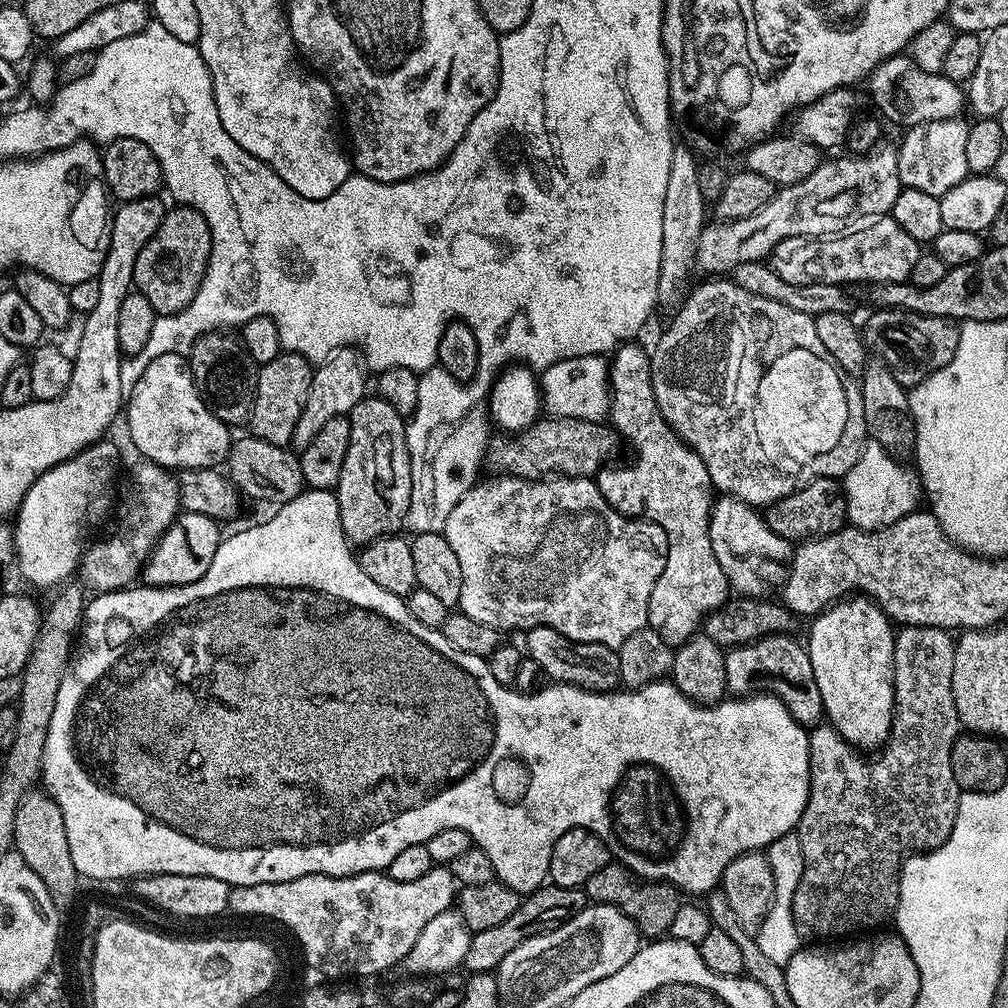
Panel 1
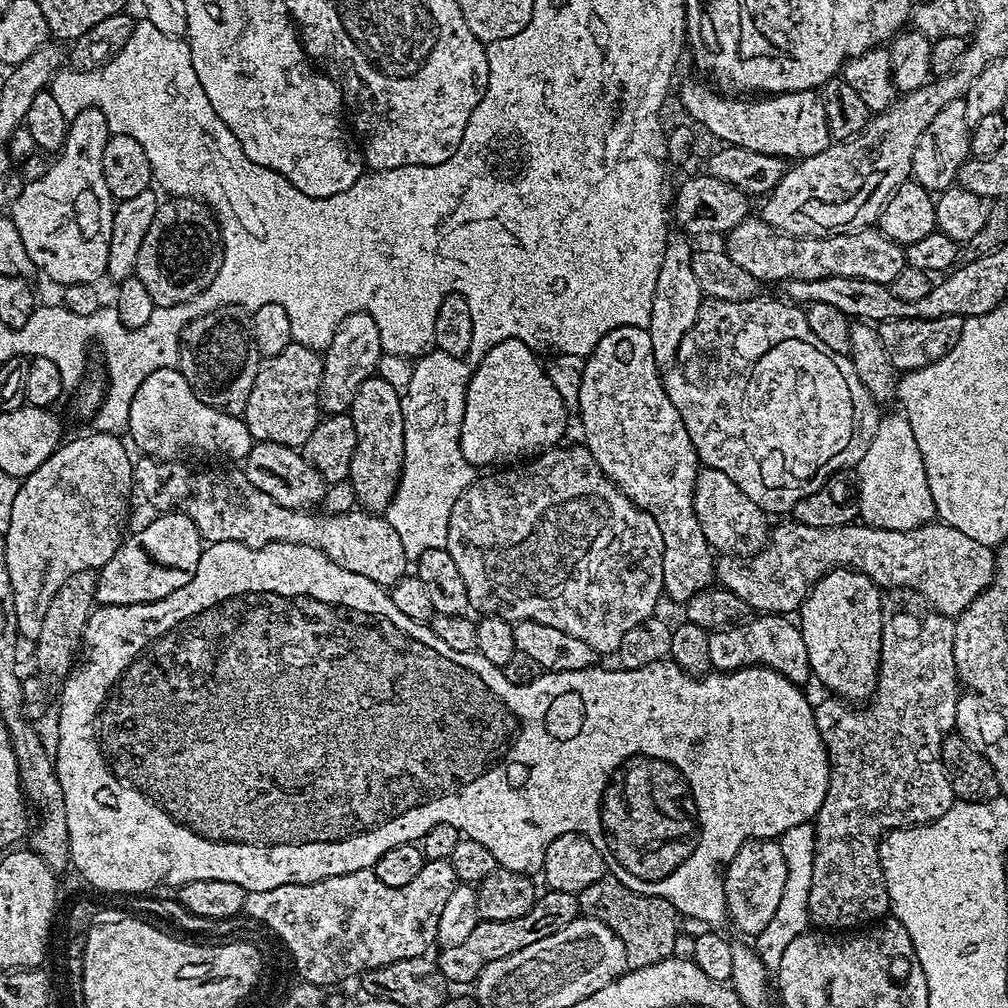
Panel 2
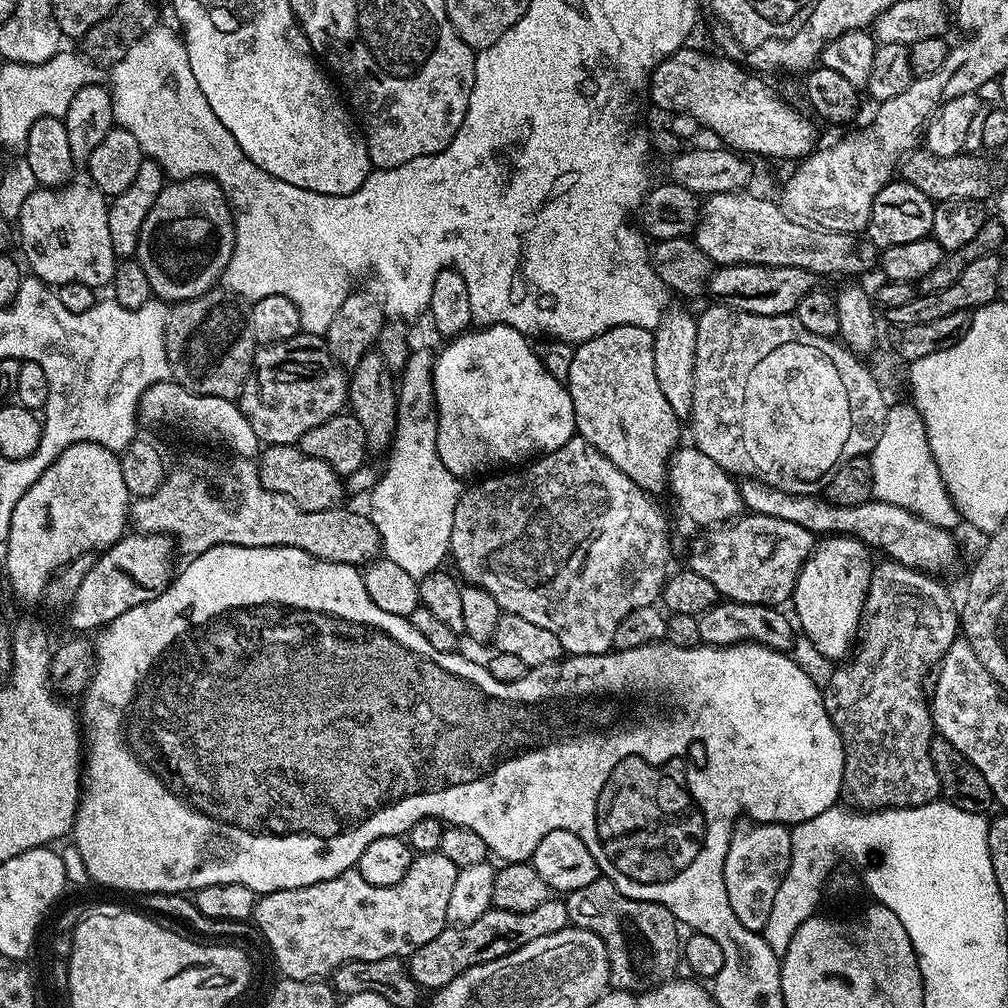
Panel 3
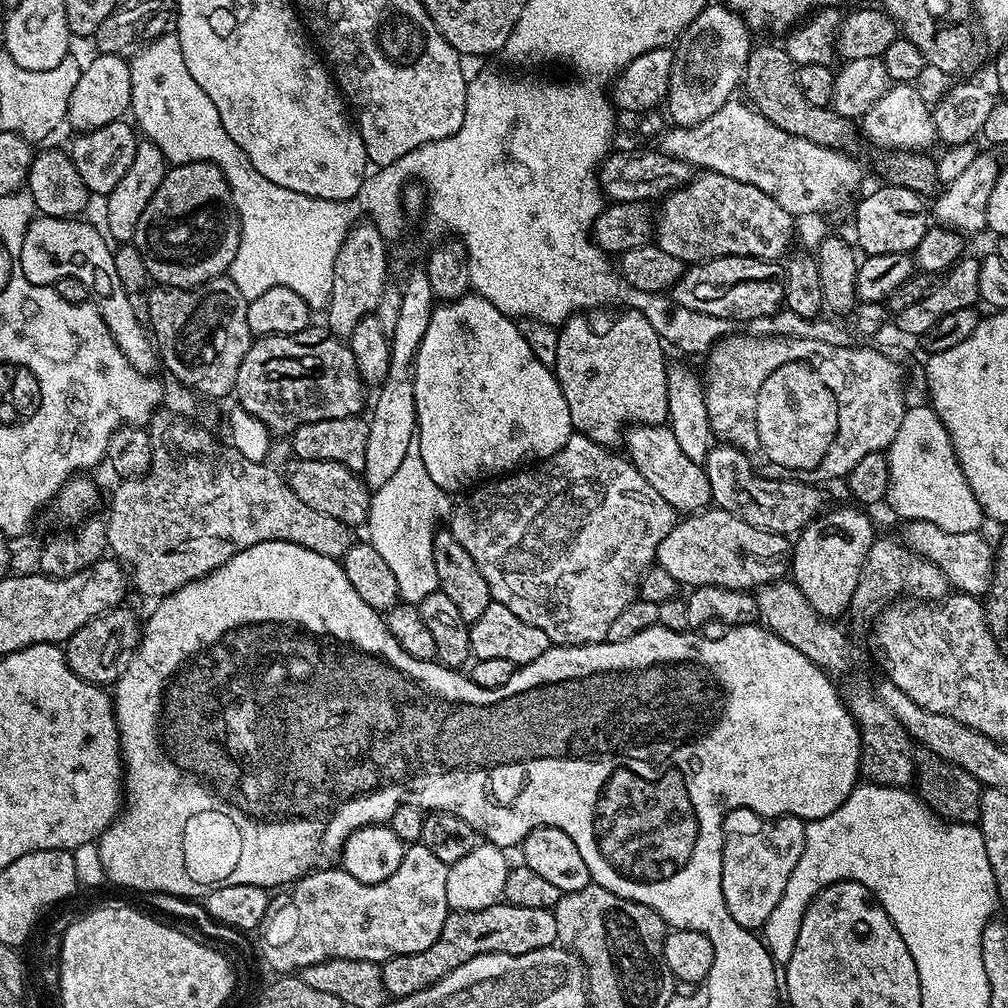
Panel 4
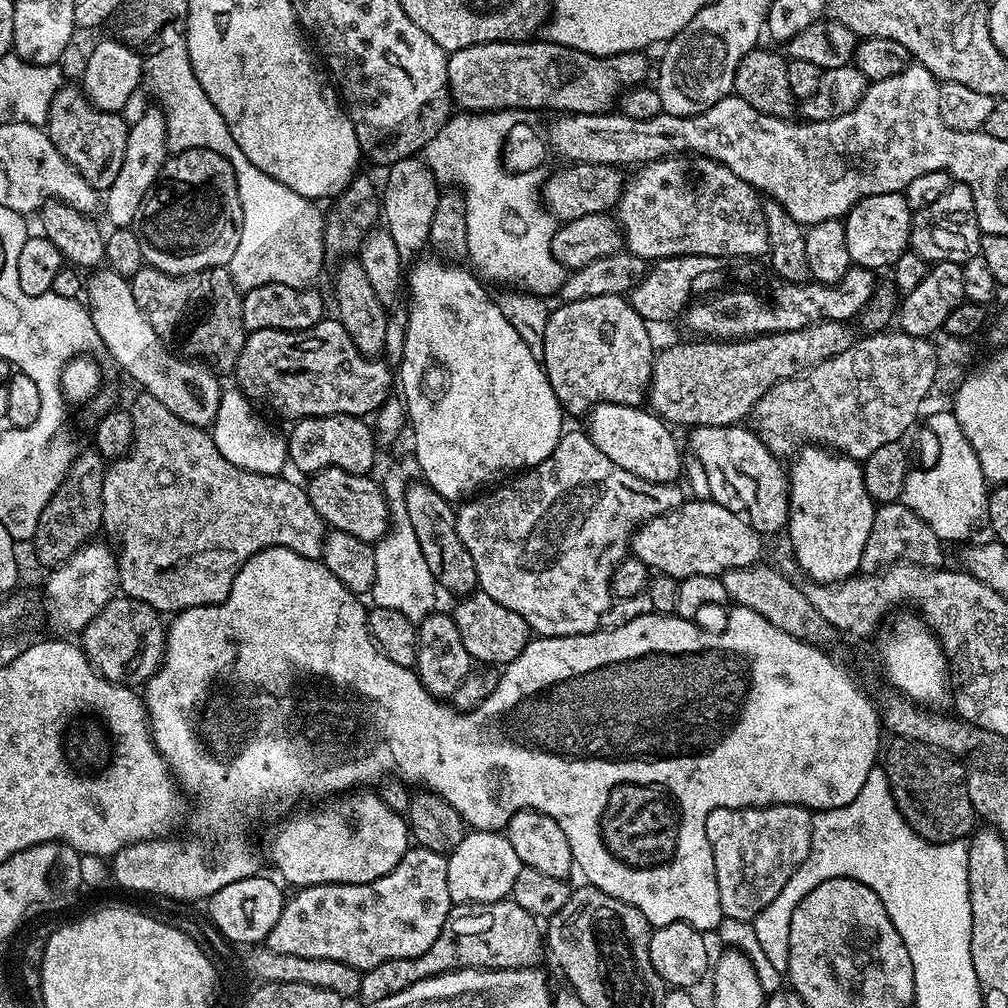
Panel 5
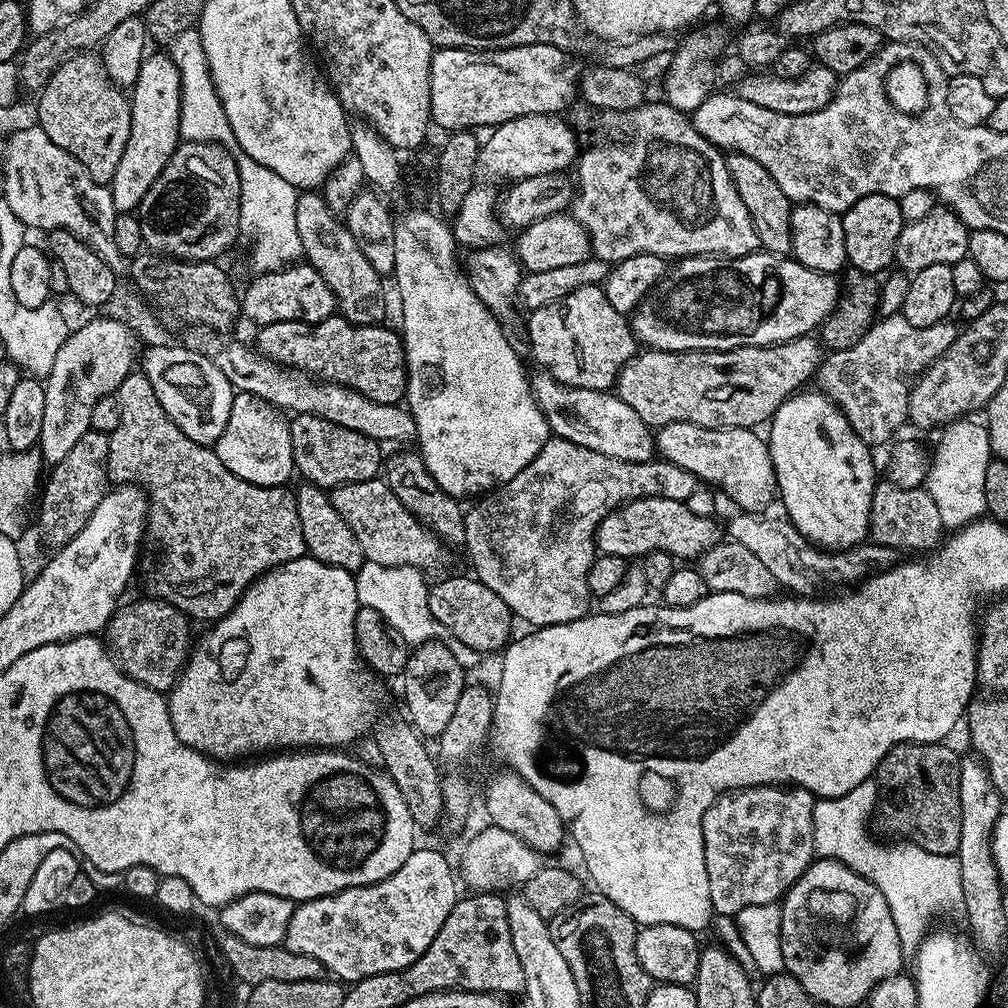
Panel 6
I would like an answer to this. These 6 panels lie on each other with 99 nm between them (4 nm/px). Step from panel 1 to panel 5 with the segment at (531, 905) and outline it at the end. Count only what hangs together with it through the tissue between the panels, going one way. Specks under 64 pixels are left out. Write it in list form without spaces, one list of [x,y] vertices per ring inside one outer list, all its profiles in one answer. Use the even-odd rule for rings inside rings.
[[[510,898],[485,904],[453,904],[430,950],[414,958],[394,958],[390,962],[382,962],[361,975],[359,1003],[370,1006],[374,1002],[382,1002],[382,998],[390,998],[390,994],[398,994],[406,990],[406,986],[414,986],[414,982],[422,982],[426,978],[441,976],[447,972],[457,972],[460,968],[531,968],[537,963],[540,948],[542,952],[542,928],[536,924],[539,924],[537,917],[522,910],[522,906],[518,906]]]

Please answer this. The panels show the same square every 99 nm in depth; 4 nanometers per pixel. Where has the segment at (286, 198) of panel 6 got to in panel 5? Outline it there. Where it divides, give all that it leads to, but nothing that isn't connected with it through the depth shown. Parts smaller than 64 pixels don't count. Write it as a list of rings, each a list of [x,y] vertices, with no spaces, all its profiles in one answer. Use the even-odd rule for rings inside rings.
[[[183,39],[176,40],[173,44],[161,43],[156,53],[149,60],[143,61],[144,78],[143,83],[152,91],[153,101],[164,111],[166,118],[166,134],[168,135],[168,151],[175,154],[205,148],[214,150],[214,154],[222,154],[234,166],[234,178],[238,182],[238,198],[242,202],[242,234],[238,238],[238,250],[234,250],[234,258],[226,265],[232,281],[241,290],[266,286],[267,284],[281,284],[282,286],[294,286],[295,288],[306,288],[315,285],[320,276],[320,267],[326,261],[324,247],[324,222],[325,213],[319,212],[317,201],[307,200],[302,194],[294,194],[290,186],[282,186],[270,174],[262,174],[250,158],[242,150],[238,150],[238,142],[230,134],[222,114],[214,110],[214,102],[206,98],[206,90],[198,82],[194,70],[190,66],[190,54],[187,43]]]

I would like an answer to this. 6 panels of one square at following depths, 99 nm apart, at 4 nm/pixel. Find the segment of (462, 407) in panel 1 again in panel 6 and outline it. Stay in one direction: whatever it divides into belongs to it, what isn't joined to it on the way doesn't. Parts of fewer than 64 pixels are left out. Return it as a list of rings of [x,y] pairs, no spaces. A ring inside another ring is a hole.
[[[365,562],[355,572],[356,593],[362,608],[378,610],[382,618],[410,646],[425,644],[431,640],[439,640],[442,636],[440,623],[430,614],[428,601],[429,581],[424,581],[425,573],[418,568],[383,568],[377,564]]]

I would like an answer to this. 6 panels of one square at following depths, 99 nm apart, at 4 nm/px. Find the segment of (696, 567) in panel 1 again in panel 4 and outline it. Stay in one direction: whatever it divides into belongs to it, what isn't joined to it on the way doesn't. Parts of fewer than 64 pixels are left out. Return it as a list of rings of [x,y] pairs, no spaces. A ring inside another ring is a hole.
[[[631,310],[621,313],[609,328],[604,328],[601,332],[596,332],[595,326],[584,314],[572,316],[558,328],[560,337],[554,371],[566,398],[566,406],[570,406],[570,422],[579,435],[605,446],[619,445],[626,426],[633,422],[664,424],[668,419],[667,382],[670,368],[668,364],[664,365],[666,345],[654,330],[654,326],[646,322],[643,314]]]

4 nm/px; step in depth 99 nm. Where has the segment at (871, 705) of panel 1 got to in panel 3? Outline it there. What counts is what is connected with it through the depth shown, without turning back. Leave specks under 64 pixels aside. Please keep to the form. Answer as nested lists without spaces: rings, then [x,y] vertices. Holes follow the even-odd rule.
[[[825,535],[815,545],[812,555],[802,566],[792,591],[791,607],[796,607],[794,620],[820,656],[840,662],[853,651],[862,631],[864,603],[874,567],[868,545],[853,536]]]

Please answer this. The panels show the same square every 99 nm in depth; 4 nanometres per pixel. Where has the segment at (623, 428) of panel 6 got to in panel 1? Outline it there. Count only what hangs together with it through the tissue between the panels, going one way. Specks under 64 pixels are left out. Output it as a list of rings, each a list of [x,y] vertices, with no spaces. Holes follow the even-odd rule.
[[[737,496],[715,497],[710,514],[710,546],[714,546],[714,558],[718,558],[718,566],[728,575],[728,583],[737,593],[745,596],[759,597],[760,580],[752,568],[744,565],[744,556],[757,556],[760,560],[791,561],[794,551],[793,541],[782,538],[770,530],[763,515],[753,505],[742,502]]]

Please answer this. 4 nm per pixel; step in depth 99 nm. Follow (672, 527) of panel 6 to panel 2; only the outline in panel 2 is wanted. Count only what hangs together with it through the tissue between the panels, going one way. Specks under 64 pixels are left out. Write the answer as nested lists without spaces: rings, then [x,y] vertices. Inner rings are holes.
[[[789,522],[789,524],[780,524],[771,529],[768,543],[764,548],[754,556],[745,557],[735,554],[724,554],[715,561],[714,576],[723,587],[729,588],[734,594],[738,594],[738,598],[742,598],[742,602],[748,605],[749,609],[755,610],[760,614],[792,614],[799,609],[800,605],[808,597],[812,587],[818,583],[827,572],[832,572],[836,568],[852,568],[856,572],[861,572],[870,577],[881,590],[888,590],[888,588],[909,588],[912,592],[917,592],[922,599],[928,603],[927,607],[934,612],[940,612],[944,616],[958,617],[967,610],[970,602],[974,602],[974,598],[978,598],[985,592],[992,584],[992,579],[996,577],[996,552],[993,549],[982,546],[982,542],[974,542],[974,538],[969,538],[968,535],[962,534],[962,530],[954,530],[954,526],[943,522],[933,522],[930,524],[923,524],[914,530],[906,530],[899,532],[898,530],[886,530],[885,528],[872,528],[869,524],[863,522],[853,522],[850,524],[843,524],[842,526],[806,526],[805,524],[798,524]]]

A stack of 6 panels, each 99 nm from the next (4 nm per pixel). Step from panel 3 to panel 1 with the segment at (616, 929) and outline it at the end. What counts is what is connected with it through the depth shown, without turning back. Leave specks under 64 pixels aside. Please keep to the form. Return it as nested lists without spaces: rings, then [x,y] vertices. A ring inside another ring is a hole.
[[[615,862],[602,866],[598,874],[590,874],[590,878],[582,887],[585,897],[591,903],[609,904],[622,910],[622,914],[629,916],[648,938],[663,937],[671,929],[674,914],[678,914],[682,906],[682,893],[673,884],[666,884],[662,880],[643,880],[623,864]]]

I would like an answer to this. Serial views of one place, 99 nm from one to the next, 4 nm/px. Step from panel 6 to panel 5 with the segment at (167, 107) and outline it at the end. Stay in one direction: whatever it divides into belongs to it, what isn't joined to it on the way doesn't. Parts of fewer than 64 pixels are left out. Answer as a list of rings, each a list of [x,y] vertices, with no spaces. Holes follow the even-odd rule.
[[[159,106],[148,108],[135,121],[131,121],[126,138],[126,158],[122,158],[122,167],[114,177],[114,186],[106,189],[102,196],[102,213],[112,228],[127,228],[135,225],[140,207],[152,191],[154,182],[169,158],[166,118]]]

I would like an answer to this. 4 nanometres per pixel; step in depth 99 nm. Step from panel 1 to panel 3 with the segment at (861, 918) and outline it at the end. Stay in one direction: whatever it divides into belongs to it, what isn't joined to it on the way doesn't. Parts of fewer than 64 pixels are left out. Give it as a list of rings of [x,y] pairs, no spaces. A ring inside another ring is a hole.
[[[885,559],[884,564],[877,563],[872,569],[870,586],[864,603],[864,619],[862,631],[858,637],[859,644],[851,658],[845,659],[843,663],[832,672],[828,685],[823,685],[824,705],[826,714],[836,727],[836,733],[842,738],[844,747],[844,773],[842,774],[842,796],[853,809],[875,810],[878,808],[911,808],[914,804],[929,804],[931,800],[941,795],[940,779],[934,770],[934,762],[930,758],[930,742],[934,739],[934,725],[932,722],[932,710],[926,699],[926,692],[920,689],[920,679],[928,667],[931,669],[946,654],[953,641],[958,638],[958,608],[952,605],[952,596],[939,584],[935,575],[921,572],[919,568],[911,568],[905,564],[899,564],[897,560]]]

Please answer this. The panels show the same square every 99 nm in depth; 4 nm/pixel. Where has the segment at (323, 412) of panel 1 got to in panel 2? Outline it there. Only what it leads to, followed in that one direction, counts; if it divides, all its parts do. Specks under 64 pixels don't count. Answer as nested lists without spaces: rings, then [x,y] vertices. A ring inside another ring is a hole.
[[[365,312],[348,315],[336,328],[330,346],[323,351],[322,386],[320,407],[327,414],[348,412],[358,389],[366,378],[375,375],[377,364],[384,355],[381,332],[374,318]]]

